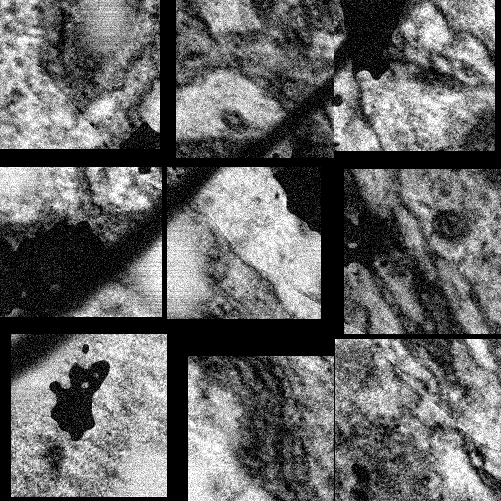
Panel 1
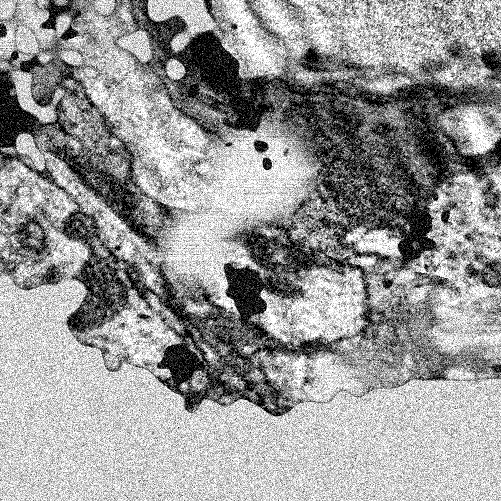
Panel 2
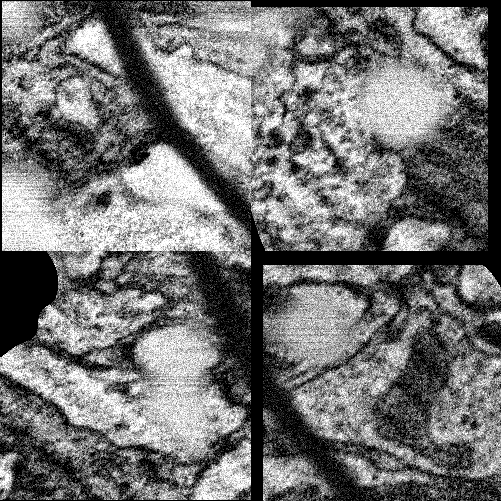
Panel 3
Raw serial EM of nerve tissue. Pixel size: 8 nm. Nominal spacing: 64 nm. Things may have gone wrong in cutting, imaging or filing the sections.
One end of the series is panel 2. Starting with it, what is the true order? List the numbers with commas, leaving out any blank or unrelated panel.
2, 3, 1

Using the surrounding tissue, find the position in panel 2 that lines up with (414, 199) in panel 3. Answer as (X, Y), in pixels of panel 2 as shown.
(450, 164)

